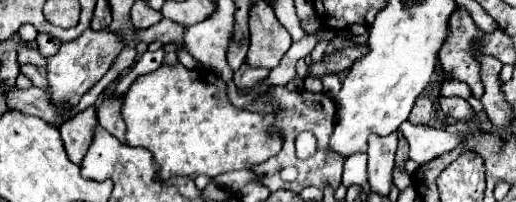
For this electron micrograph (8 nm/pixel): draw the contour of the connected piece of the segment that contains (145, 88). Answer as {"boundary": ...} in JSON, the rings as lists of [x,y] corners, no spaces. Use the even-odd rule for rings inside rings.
{"boundary":[[[182,64],[164,66],[150,74],[138,76],[126,92],[122,118],[126,122],[126,144],[142,146],[152,152],[152,160],[158,164],[158,180],[198,174],[214,178],[232,170],[250,170],[282,148],[282,134],[274,132],[274,114],[258,114],[236,108],[228,100],[224,80],[218,80],[214,74],[204,70],[186,70]]]}

